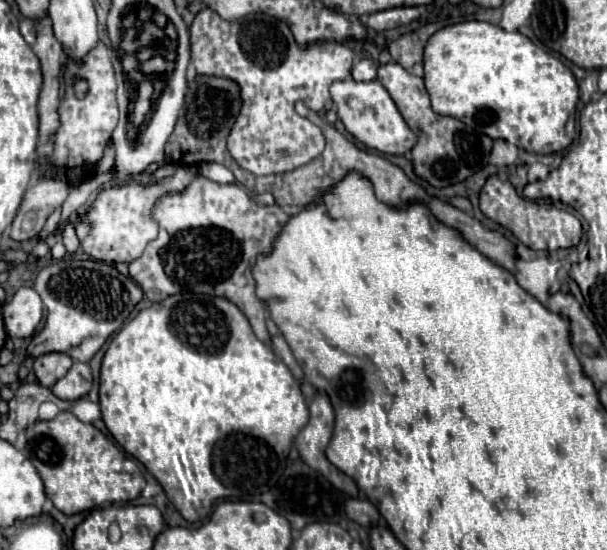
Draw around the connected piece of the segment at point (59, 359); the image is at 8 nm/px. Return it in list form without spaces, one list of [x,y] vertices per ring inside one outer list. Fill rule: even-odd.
[[[49,352],[49,354],[35,358],[33,368],[35,368],[35,376],[37,376],[39,384],[45,388],[51,388],[53,382],[57,382],[59,378],[63,378],[67,374],[71,364],[73,364],[73,360],[69,354]]]

